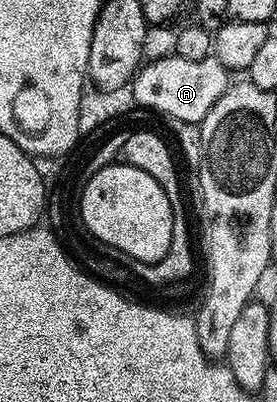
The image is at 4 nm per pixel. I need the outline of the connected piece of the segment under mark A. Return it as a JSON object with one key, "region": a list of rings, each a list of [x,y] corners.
{"region":[[[176,54],[161,56],[144,65],[131,81],[133,100],[141,108],[150,108],[153,112],[162,112],[173,120],[182,120],[185,124],[200,125],[201,120],[219,102],[231,83],[230,69],[215,58],[191,62],[191,58],[179,58]]]}

